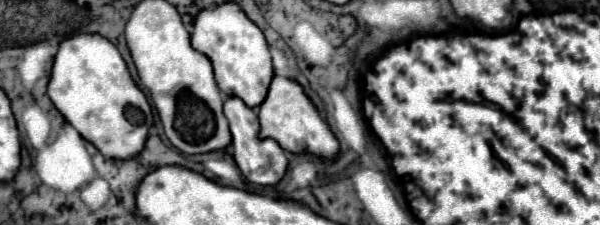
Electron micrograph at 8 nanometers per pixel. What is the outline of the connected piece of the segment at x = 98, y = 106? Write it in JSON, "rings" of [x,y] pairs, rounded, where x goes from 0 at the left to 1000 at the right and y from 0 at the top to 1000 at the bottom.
{"rings":[[[125,156],[98,200],[92,244],[92,289],[85,316],[85,360],[78,396],[92,476],[105,502],[112,547],[118,547],[148,636],[155,636],[182,707],[222,707],[242,653],[248,609],[248,564],[255,556],[252,467],[242,413],[225,378],[215,333],[215,307],[198,244],[195,209],[168,156]]]}

